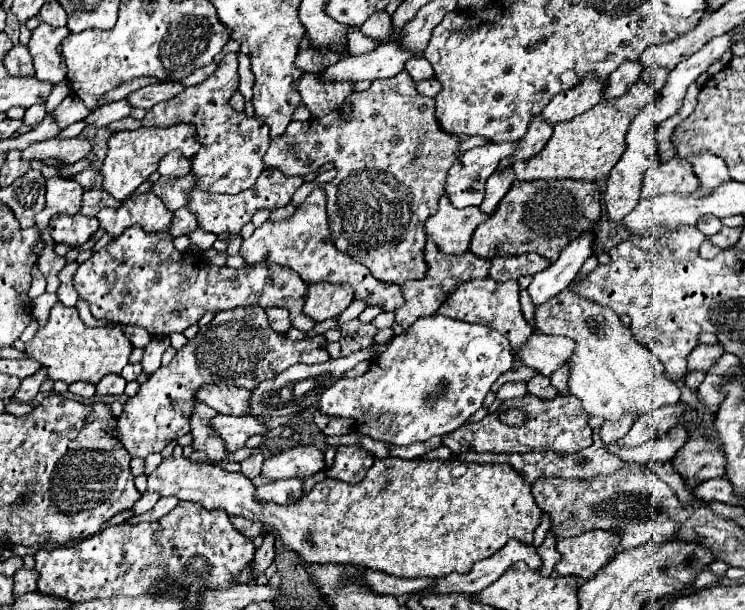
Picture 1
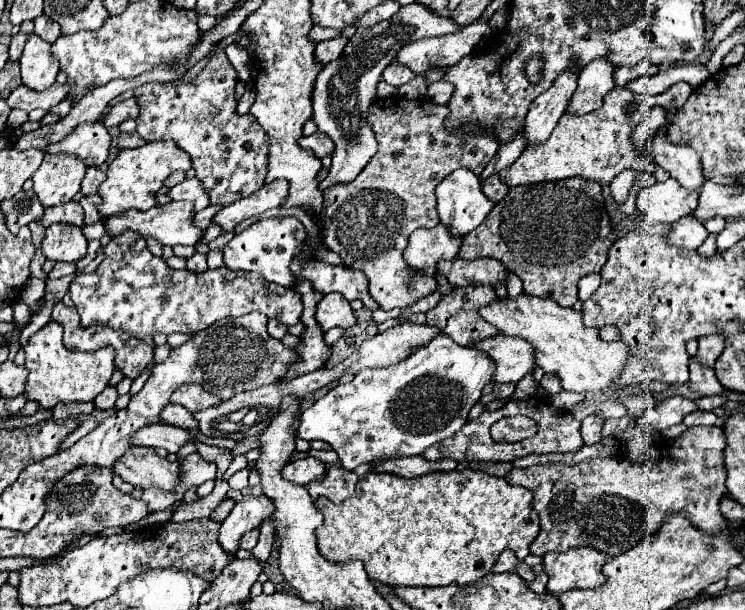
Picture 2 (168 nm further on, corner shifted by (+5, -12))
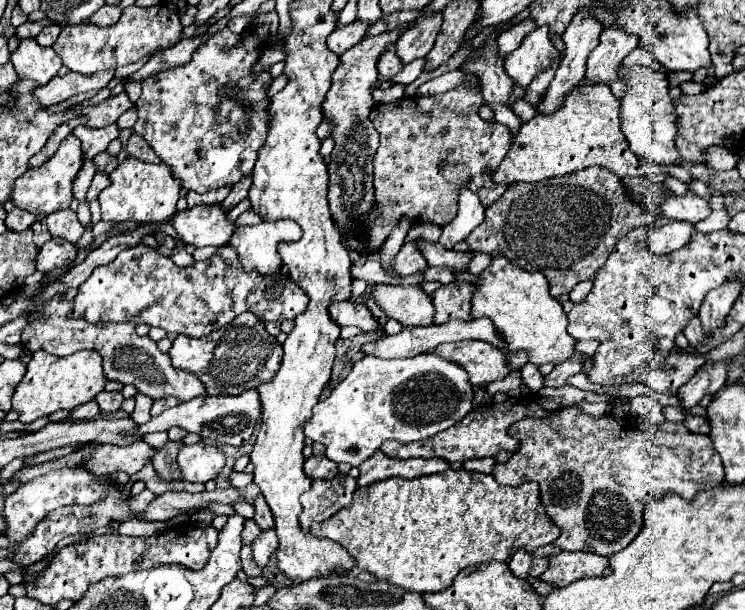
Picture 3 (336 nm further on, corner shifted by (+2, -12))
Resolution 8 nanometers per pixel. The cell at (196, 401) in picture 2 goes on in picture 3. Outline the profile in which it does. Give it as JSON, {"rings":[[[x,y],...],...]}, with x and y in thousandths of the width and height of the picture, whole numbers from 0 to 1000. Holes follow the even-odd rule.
{"rings":[[[86,482],[72,485],[72,492],[67,492],[67,498],[46,525],[40,525],[40,531],[32,538],[32,544],[30,544],[32,570],[40,577],[56,570],[56,574],[62,574],[72,584],[81,584],[81,587],[94,584],[102,574],[129,574],[140,587],[140,610],[142,610],[145,623],[177,630],[177,633],[183,633],[185,643],[201,649],[207,656],[234,649],[242,659],[252,659],[258,652],[277,649],[274,630],[255,610],[239,610],[228,597],[226,580],[217,580],[207,557],[201,557],[199,551],[188,554],[183,548],[180,531],[174,531],[174,528],[121,531],[113,525],[99,525],[99,521],[89,518],[97,502],[98,493],[89,492]]]}

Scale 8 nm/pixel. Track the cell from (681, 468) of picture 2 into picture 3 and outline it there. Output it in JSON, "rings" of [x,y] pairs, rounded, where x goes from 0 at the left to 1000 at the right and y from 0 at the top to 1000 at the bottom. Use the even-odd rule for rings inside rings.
{"rings":[[[765,666],[749,672],[741,685],[701,685],[682,702],[682,711],[698,725],[698,734],[679,761],[666,761],[660,774],[663,787],[679,797],[698,797],[709,787],[722,790],[733,843],[752,866],[752,879],[741,892],[762,905],[792,902],[808,911],[821,911],[856,879],[870,823],[899,807],[915,813],[918,820],[932,820],[937,807],[972,790],[972,764],[953,715],[932,711],[921,705],[915,692],[891,692],[878,698],[848,682],[832,689],[821,679],[795,685],[781,679],[776,666]]]}

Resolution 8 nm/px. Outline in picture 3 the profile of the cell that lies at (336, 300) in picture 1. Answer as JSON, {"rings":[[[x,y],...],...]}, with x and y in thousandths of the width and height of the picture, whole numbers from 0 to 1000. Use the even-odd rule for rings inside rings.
{"rings":[[[472,492],[446,495],[443,498],[443,521],[454,534],[478,534],[478,538],[483,538],[489,544],[497,544],[505,534],[505,525],[494,511],[494,505],[489,498],[478,498]]]}

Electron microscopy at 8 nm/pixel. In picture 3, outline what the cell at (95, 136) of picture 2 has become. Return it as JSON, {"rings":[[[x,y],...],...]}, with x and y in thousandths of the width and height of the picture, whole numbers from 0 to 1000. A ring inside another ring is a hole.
{"rings":[[[102,207],[97,220],[110,233],[113,259],[123,262],[132,249],[140,249],[150,230],[158,226],[158,207],[142,207],[142,210],[121,210],[121,207]]]}

